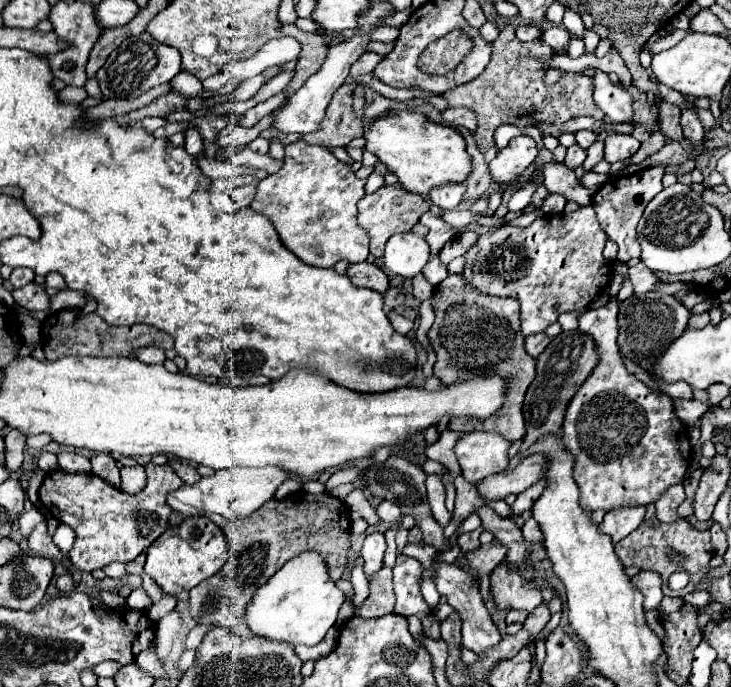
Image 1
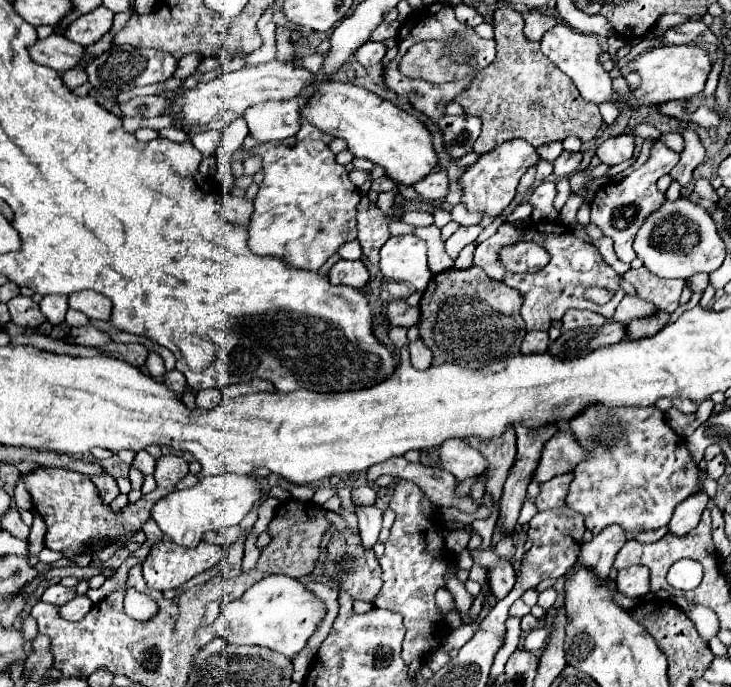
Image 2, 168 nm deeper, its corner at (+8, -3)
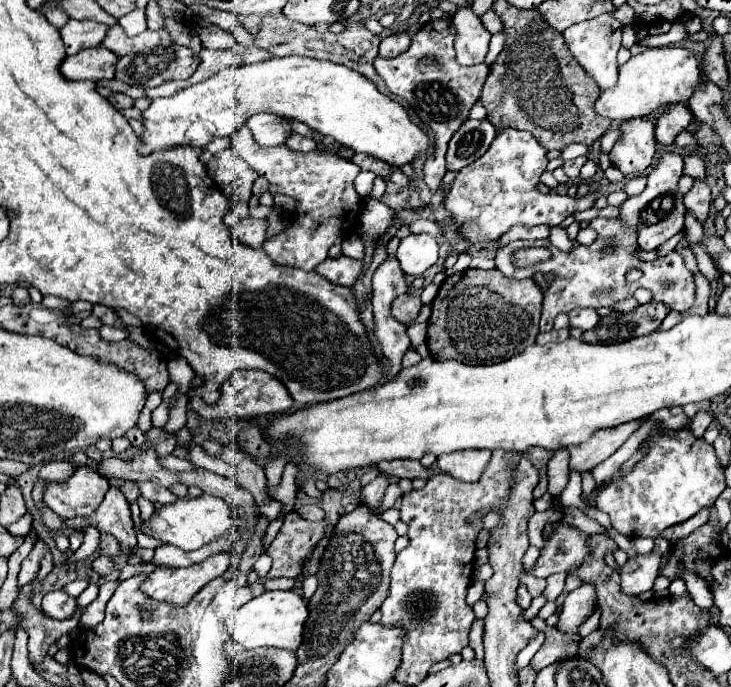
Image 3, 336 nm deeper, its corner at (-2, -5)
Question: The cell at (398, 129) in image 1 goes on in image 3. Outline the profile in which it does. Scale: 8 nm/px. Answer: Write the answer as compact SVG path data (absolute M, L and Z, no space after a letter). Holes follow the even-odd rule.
M292 55L228 67L170 97L152 99L150 107L142 111L144 133L140 137L140 155L180 145L206 147L214 137L230 137L256 113L298 119L324 137L332 137L356 153L368 153L394 167L410 163L420 151L428 149L426 133L408 119L406 109L382 95L364 75L332 61Z

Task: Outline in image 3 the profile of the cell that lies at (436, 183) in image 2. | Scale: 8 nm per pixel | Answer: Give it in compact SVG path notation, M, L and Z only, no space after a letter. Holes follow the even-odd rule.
M438 19L428 21L412 39L412 45L406 53L384 59L376 57L374 67L378 75L386 81L386 87L396 93L398 97L406 99L410 107L416 111L422 123L426 123L434 131L434 153L424 163L424 181L430 187L430 191L436 191L444 173L446 173L446 149L448 141L460 129L460 125L468 119L472 105L480 99L482 85L490 73L490 67L486 65L474 65L474 67L462 67L456 63L454 57L454 27L450 19ZM422 59L434 59L432 65L422 65Z

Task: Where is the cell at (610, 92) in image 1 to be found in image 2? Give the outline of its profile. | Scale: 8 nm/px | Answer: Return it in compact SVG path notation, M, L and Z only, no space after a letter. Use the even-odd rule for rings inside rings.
M554 25L550 31L546 31L546 35L540 39L540 49L542 53L558 67L562 69L572 81L574 85L578 87L580 95L590 101L590 103L606 103L614 97L614 91L612 91L612 81L608 77L608 71L598 63L598 55L602 53L602 47L600 47L600 39L594 37L594 35L582 35L582 33L576 33L572 31L570 27L566 25Z

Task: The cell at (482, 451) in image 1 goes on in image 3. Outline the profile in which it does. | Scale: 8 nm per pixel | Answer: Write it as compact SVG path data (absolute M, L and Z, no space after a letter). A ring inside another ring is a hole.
M466 449L466 451L454 451L454 453L440 455L438 467L442 473L448 473L458 481L472 483L480 479L488 461L490 461L490 451Z

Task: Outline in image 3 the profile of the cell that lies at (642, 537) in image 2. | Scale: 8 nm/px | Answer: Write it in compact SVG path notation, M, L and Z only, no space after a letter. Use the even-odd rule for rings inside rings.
M656 538L652 553L636 555L626 561L626 565L620 569L620 591L626 595L640 595L644 591L650 591L654 585L654 579L658 577L661 557L671 548L671 543L664 538Z

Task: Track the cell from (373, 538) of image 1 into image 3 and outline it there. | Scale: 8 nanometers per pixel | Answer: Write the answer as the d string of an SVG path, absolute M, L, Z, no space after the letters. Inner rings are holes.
M380 473L374 481L370 481L366 487L362 487L362 495L364 495L362 503L368 505L372 509L372 513L376 513L376 515L380 515L378 505L380 505L382 497L384 497L386 487L388 487L388 475L384 475L384 473Z

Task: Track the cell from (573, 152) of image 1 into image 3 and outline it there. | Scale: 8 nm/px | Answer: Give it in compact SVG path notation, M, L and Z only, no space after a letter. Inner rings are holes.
M576 157L576 159L572 159L572 161L564 161L562 169L564 169L564 173L568 175L568 179L576 179L578 173L580 173L580 169L582 169L582 165L584 165L586 161L588 161L588 157Z

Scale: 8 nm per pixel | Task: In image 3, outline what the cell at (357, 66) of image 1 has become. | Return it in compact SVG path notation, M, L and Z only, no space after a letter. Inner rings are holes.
M408 31L384 37L380 41L380 57L396 57L396 55L404 53L408 49L410 41L412 41L412 37L408 35Z

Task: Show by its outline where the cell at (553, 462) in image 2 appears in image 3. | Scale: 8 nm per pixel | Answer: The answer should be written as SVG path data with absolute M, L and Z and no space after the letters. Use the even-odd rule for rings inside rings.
M630 421L628 425L618 425L612 429L596 431L588 441L568 447L570 451L570 469L580 473L594 469L598 463L608 459L618 451L618 447L640 427L642 421Z

